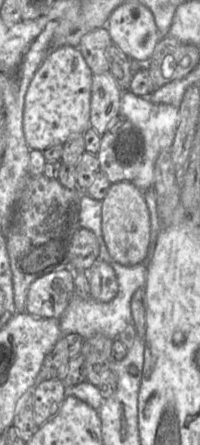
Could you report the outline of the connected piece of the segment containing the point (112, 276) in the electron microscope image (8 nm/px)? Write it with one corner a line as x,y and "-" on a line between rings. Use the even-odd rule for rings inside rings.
97,259
85,273
94,299
109,302
115,298
119,284
114,269
108,263

